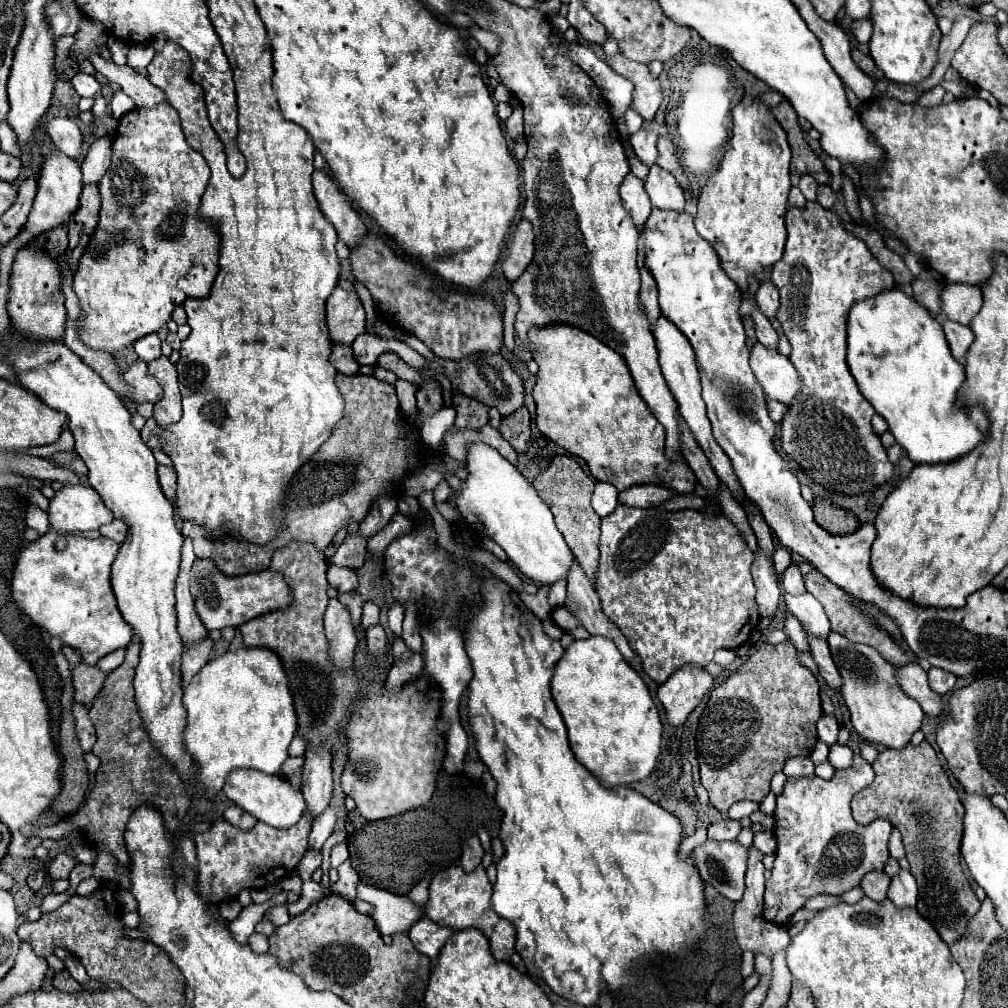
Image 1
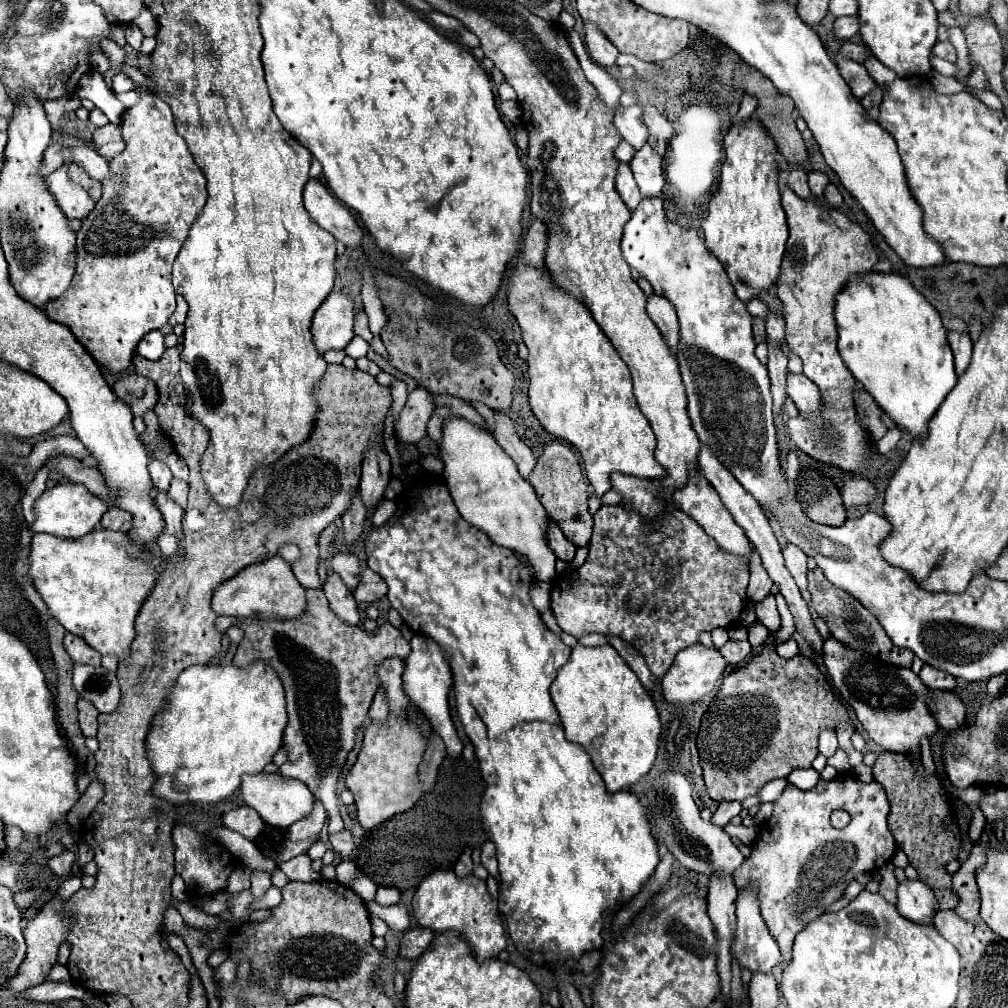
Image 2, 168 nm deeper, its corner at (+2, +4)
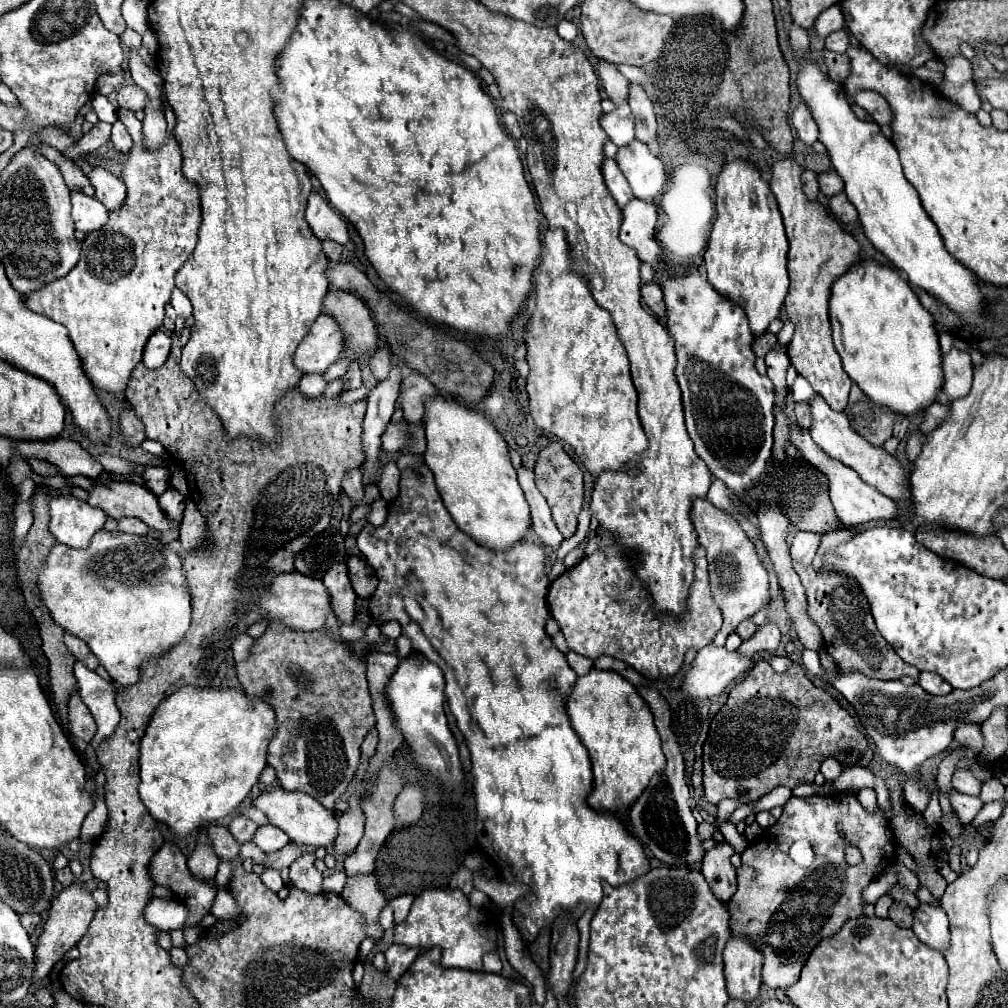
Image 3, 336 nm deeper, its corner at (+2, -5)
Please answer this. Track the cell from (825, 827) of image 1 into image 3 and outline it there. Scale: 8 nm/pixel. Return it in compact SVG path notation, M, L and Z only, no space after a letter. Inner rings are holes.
M832 793L828 797L790 797L782 817L746 847L742 853L742 865L738 871L738 889L728 901L730 929L738 937L750 939L750 943L764 955L762 979L772 989L786 989L800 979L800 971L814 951L814 947L824 939L840 931L842 923L848 919L862 917L862 907L866 905L862 889L876 879L876 875L894 861L896 845L888 819L878 813L868 813L854 795ZM856 845L864 859L860 865L850 867L844 859L844 847Z

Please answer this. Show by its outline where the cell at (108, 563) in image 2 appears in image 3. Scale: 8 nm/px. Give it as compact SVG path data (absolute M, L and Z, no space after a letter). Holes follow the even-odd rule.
M98 531L86 549L70 549L56 543L40 571L40 593L52 619L68 633L88 643L114 683L134 685L140 677L140 665L162 657L190 627L190 589L184 579L180 555L154 535L130 535L122 531Z

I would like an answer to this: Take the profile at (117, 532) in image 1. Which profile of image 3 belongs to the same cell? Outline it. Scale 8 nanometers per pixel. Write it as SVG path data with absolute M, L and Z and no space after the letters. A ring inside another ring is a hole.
M126 517L126 519L120 519L120 521L118 521L118 531L134 533L134 535L146 535L146 533L148 533L148 527L146 527L140 519Z

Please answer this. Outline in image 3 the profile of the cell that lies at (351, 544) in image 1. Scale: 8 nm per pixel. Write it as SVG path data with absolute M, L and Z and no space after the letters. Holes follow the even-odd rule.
M354 467L352 471L344 473L342 489L346 491L346 495L348 495L352 501L360 501L360 499L362 499L364 487L362 487L362 471L360 471L360 467Z

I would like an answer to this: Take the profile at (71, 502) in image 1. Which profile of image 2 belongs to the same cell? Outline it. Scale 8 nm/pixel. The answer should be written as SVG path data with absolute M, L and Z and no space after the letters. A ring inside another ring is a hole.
M74 482L56 484L36 500L34 506L36 522L32 524L32 532L48 532L60 538L82 538L84 534L96 528L106 510L108 510L106 502L94 496L84 484L74 484Z

